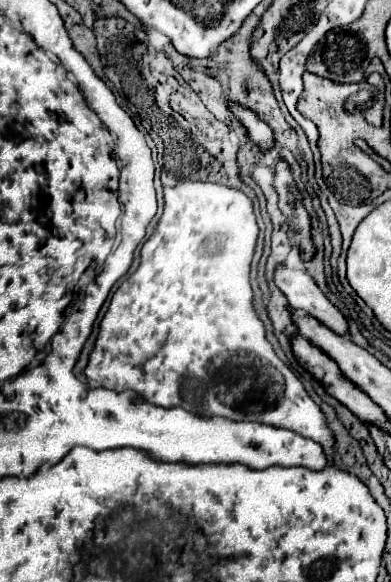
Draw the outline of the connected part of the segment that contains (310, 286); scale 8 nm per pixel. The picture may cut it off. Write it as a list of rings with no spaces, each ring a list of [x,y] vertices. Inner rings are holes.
[[[280,263],[274,271],[274,283],[296,311],[310,313],[338,335],[348,335],[344,315],[324,297],[324,293],[304,269]]]

